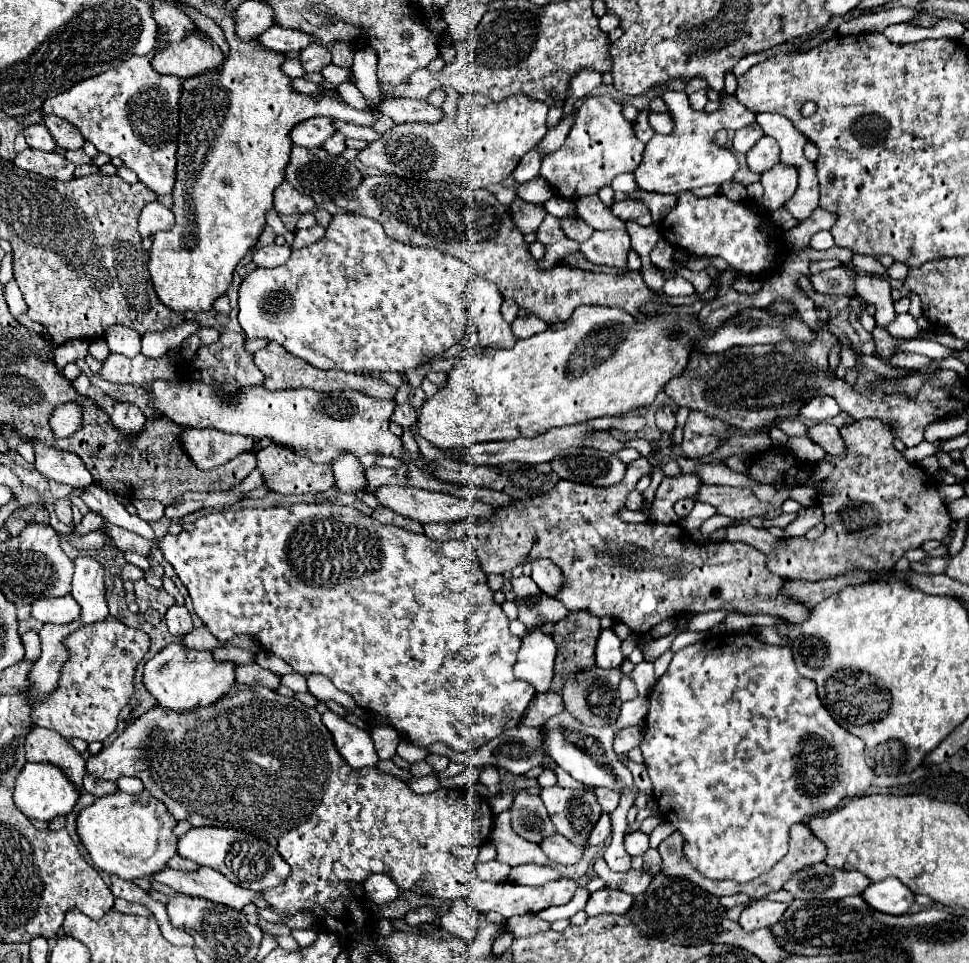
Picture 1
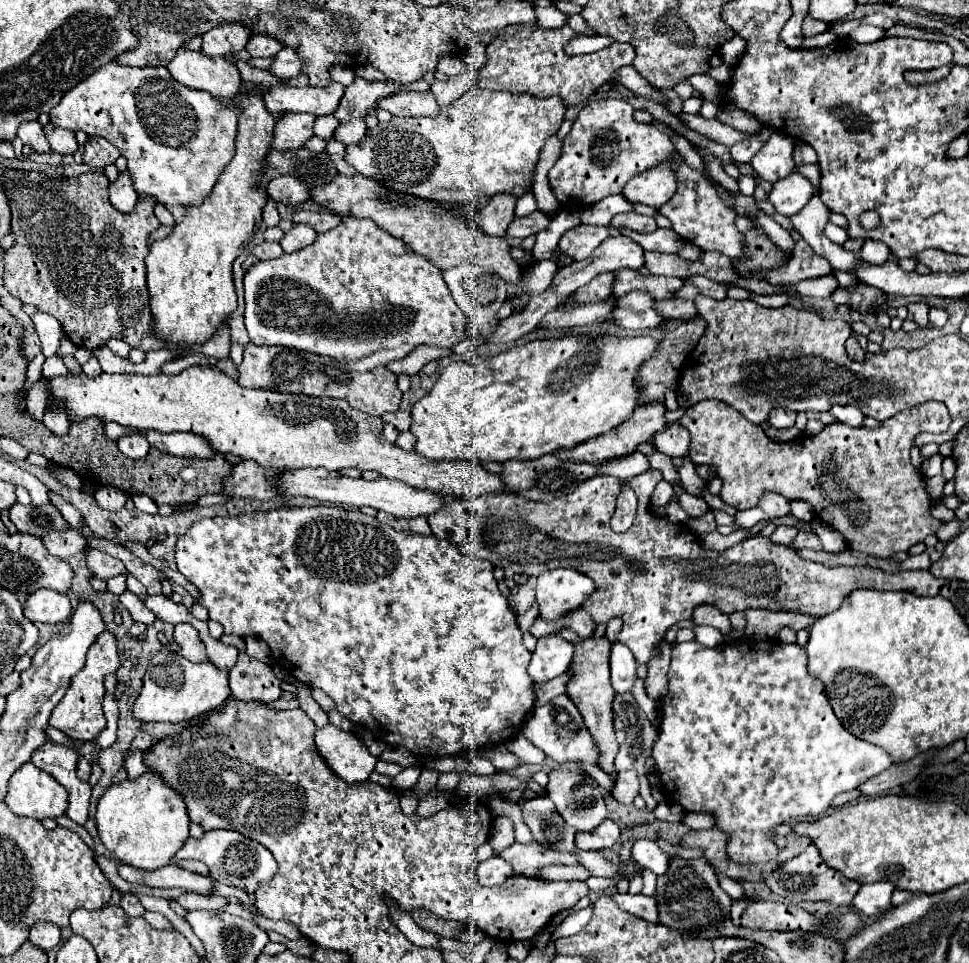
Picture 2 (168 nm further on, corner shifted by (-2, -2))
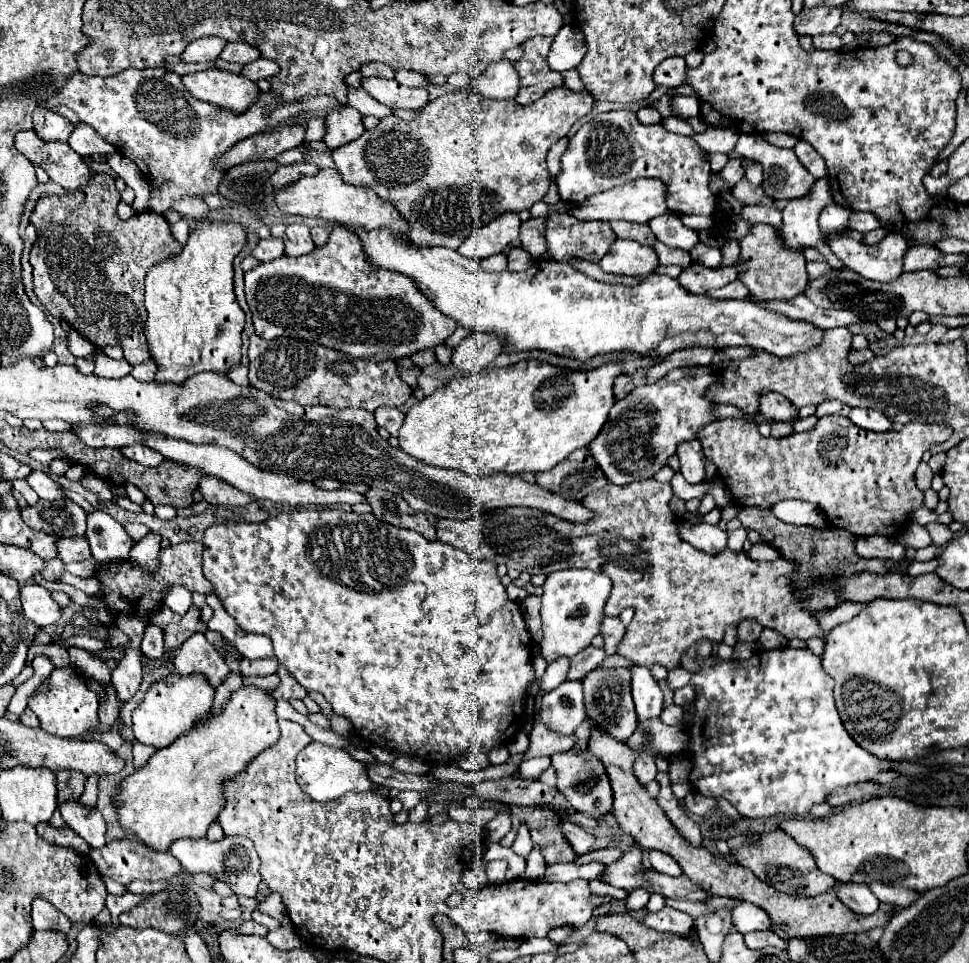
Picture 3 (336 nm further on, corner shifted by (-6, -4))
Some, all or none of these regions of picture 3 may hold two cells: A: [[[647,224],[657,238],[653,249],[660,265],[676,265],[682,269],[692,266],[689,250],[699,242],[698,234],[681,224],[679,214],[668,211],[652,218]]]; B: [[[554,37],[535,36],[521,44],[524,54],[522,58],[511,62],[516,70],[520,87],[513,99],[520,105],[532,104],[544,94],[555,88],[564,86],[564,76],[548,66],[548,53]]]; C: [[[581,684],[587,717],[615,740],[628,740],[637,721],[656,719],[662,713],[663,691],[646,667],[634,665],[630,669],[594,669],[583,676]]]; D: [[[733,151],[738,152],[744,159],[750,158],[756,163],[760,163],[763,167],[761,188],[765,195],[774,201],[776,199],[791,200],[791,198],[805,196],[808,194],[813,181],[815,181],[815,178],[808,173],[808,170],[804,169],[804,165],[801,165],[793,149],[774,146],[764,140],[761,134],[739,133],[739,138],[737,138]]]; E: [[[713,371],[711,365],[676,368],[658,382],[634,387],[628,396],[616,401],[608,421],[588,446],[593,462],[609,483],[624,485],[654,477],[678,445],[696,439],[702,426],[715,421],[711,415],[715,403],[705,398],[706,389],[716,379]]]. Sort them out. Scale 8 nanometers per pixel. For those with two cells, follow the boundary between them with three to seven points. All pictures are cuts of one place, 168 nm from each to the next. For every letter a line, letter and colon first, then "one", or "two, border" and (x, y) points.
A: two, border (657, 241), (659, 240), (668, 246), (680, 247), (688, 251)
B: one
C: two, border (629, 669), (630, 695), (639, 720)
D: one
E: one

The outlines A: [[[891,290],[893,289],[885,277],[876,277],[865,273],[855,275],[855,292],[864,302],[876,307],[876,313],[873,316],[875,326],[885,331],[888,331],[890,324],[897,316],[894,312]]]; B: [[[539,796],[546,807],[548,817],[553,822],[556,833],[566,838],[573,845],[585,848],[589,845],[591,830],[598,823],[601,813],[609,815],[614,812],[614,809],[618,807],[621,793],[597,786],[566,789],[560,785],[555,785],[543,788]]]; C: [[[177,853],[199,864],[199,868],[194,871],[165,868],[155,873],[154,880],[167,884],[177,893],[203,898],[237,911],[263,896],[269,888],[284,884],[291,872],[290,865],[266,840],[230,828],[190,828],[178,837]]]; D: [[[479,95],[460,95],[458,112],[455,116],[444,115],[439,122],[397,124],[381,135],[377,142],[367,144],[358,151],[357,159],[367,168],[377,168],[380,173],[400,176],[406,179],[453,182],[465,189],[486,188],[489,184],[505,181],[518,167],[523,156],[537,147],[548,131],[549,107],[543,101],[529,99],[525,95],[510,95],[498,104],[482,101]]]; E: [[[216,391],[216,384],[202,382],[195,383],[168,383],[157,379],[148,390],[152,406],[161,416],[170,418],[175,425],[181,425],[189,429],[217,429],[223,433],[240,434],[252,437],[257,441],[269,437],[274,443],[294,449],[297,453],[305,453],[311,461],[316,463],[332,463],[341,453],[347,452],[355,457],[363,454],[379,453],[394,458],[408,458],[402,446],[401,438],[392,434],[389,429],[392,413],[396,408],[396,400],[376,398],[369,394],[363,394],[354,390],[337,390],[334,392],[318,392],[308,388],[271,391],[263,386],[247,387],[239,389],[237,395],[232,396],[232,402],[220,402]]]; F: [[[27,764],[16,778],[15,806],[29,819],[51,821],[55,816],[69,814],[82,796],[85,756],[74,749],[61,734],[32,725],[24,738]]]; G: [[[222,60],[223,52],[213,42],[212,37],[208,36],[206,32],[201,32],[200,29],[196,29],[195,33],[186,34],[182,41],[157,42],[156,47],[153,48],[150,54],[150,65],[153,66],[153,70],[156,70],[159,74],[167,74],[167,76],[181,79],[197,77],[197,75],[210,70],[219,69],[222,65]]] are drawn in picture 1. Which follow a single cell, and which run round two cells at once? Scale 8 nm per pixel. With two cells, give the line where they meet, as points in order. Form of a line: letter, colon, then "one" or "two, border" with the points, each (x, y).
A: one
B: two, border (592, 786), (590, 791), (602, 812)
C: two, border (199, 867), (206, 866), (216, 869), (241, 887), (262, 893)
D: one
E: one
F: two, border (27, 762), (54, 763), (65, 772), (67, 777), (78, 788), (81, 788)
G: one

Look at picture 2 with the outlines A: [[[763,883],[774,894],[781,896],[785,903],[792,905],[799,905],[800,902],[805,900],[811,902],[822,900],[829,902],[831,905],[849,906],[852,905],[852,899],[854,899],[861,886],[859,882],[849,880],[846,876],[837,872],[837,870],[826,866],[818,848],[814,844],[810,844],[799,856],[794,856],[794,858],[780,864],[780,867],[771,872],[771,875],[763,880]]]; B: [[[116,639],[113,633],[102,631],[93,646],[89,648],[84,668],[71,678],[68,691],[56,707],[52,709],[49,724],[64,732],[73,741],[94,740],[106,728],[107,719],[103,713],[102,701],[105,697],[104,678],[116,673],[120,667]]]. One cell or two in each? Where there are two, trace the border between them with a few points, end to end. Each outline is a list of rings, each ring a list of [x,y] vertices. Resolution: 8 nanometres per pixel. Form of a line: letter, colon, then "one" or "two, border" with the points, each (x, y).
A: one
B: one

